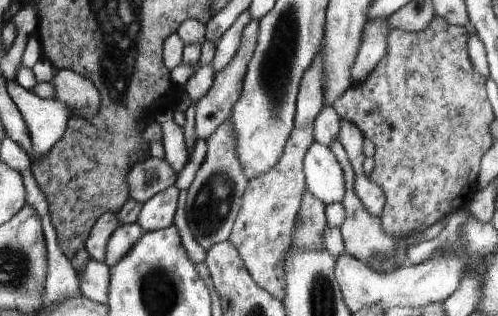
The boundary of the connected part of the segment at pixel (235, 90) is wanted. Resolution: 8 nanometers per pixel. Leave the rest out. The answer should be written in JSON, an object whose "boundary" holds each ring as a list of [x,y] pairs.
{"boundary":[[[255,25],[247,27],[241,38],[239,50],[233,60],[220,73],[216,73],[213,86],[207,91],[207,95],[194,103],[196,141],[199,138],[206,141],[215,132],[215,129],[228,119],[232,108],[239,100],[244,78],[258,43],[257,27]]]}

